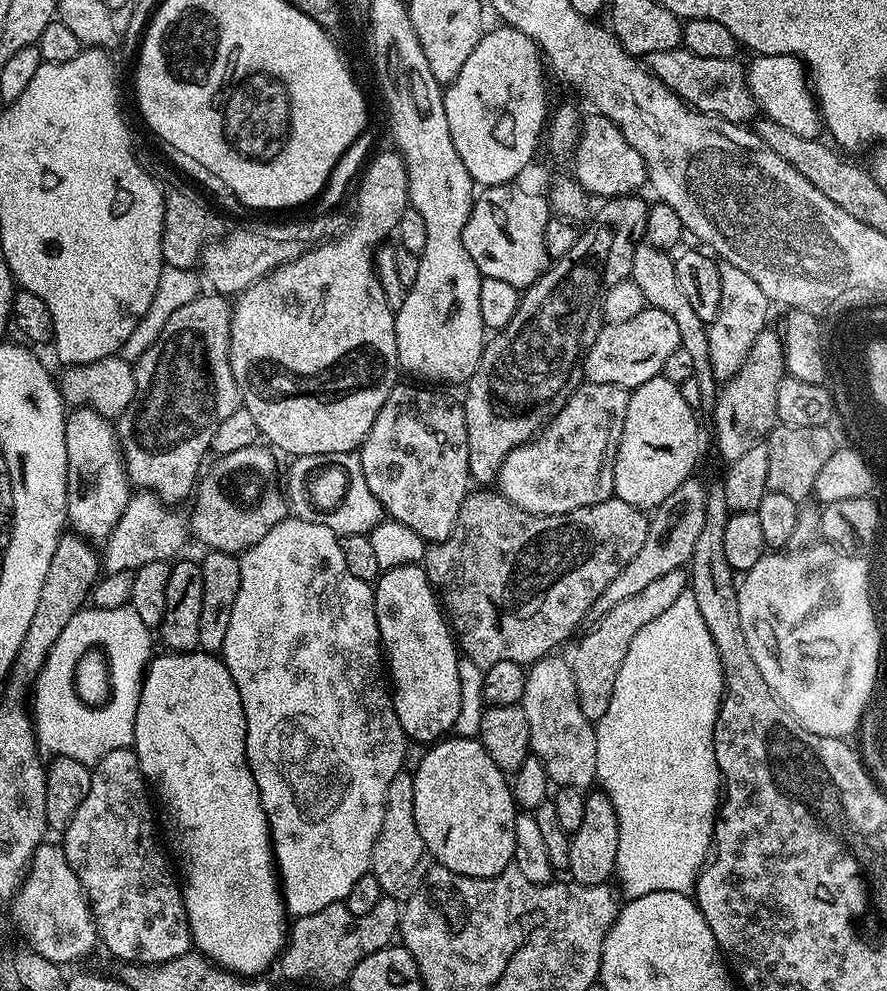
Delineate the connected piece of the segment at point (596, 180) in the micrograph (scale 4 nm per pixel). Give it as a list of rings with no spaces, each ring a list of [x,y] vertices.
[[[599,114],[585,115],[580,125],[580,137],[576,139],[576,147],[570,153],[572,169],[570,175],[584,187],[585,192],[593,197],[615,198],[617,196],[630,196],[645,187],[648,171],[646,162],[642,162],[642,154],[626,142],[622,130],[610,118]]]

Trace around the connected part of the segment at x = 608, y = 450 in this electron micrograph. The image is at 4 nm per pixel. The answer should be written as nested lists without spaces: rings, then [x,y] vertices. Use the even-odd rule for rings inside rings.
[[[581,383],[539,435],[504,456],[498,473],[499,495],[505,496],[514,506],[539,516],[566,514],[570,510],[589,508],[603,500],[613,499],[614,462],[622,438],[629,395],[629,389],[613,384]]]

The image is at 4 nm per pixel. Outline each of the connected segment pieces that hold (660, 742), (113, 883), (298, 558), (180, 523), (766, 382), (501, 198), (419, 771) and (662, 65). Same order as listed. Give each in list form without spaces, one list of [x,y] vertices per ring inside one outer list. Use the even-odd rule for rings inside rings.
[[[686,590],[669,608],[654,622],[646,622],[638,634],[630,642],[630,650],[626,650],[626,658],[622,658],[622,670],[618,670],[614,682],[614,694],[610,698],[610,707],[600,720],[595,721],[596,729],[596,778],[599,787],[614,802],[614,810],[618,814],[618,858],[615,875],[624,883],[625,897],[654,894],[655,892],[691,893],[696,886],[696,878],[701,868],[709,859],[712,850],[712,826],[716,822],[716,813],[722,799],[722,781],[718,762],[714,754],[714,722],[718,718],[720,699],[724,696],[724,671],[720,665],[720,655],[710,638],[710,630],[706,630],[706,622],[698,611],[698,602],[694,602],[694,594]]]
[[[123,748],[122,750],[110,750],[106,758],[102,758],[92,768],[92,777],[90,778],[90,790],[86,798],[82,798],[82,806],[74,810],[74,818],[70,818],[70,826],[65,828],[62,833],[62,847],[66,854],[66,862],[74,870],[78,882],[84,887],[84,892],[88,895],[88,904],[92,907],[92,916],[96,920],[96,935],[99,943],[108,947],[108,952],[112,956],[117,956],[117,961],[125,964],[161,964],[170,962],[170,958],[178,958],[182,954],[193,951],[192,931],[188,925],[188,915],[184,905],[184,893],[181,885],[172,881],[172,872],[168,869],[168,864],[164,861],[164,856],[160,853],[160,848],[156,845],[156,824],[152,821],[152,804],[150,799],[150,788],[144,779],[140,763],[132,748]]]
[[[285,518],[270,530],[266,530],[266,535],[258,542],[254,542],[254,546],[245,548],[239,561],[242,582],[238,598],[234,598],[234,610],[230,610],[230,626],[226,630],[222,659],[230,670],[230,678],[234,678],[234,686],[238,686],[238,694],[242,698],[242,710],[246,714],[248,769],[258,786],[262,810],[268,819],[268,833],[272,836],[272,854],[278,869],[284,907],[287,915],[295,918],[314,914],[331,904],[341,903],[350,894],[354,882],[369,875],[374,842],[382,830],[388,787],[405,767],[406,737],[396,717],[392,694],[384,677],[386,668],[382,663],[378,622],[374,614],[376,594],[373,585],[350,574],[350,569],[342,559],[342,546],[338,536],[318,522]]]
[[[137,491],[122,510],[122,518],[118,526],[109,534],[102,544],[102,568],[105,573],[135,572],[146,566],[146,562],[155,560],[171,561],[181,555],[180,547],[184,539],[189,539],[190,528],[179,516],[175,507],[169,506],[154,492]]]
[[[770,330],[761,331],[750,346],[738,370],[729,380],[723,381],[715,397],[716,409],[712,412],[712,424],[716,427],[716,452],[731,462],[742,458],[750,446],[761,443],[777,423],[776,391],[778,382],[784,379],[784,346],[779,335]]]
[[[513,183],[490,184],[481,192],[484,193],[481,196],[479,193],[473,199],[470,218],[466,218],[466,230],[462,230],[462,246],[466,246],[466,254],[474,258],[474,266],[478,266],[481,277],[498,278],[519,290],[529,288],[550,267],[550,257],[544,249],[544,231],[550,219],[548,201],[544,196],[525,194]]]
[[[452,734],[435,741],[425,752],[428,753],[421,758],[420,765],[412,772],[412,781],[414,822],[418,826],[418,834],[422,834],[427,855],[439,867],[454,870],[454,874],[474,878],[490,878],[502,874],[512,864],[514,822],[518,815],[509,777],[501,768],[494,766],[494,758],[486,754],[486,750],[476,738]]]
[[[681,46],[650,54],[646,58],[646,67],[689,108],[698,112],[709,112],[710,115],[720,116],[731,124],[744,126],[757,115],[758,109],[748,89],[745,65],[738,61],[736,58],[702,58]]]

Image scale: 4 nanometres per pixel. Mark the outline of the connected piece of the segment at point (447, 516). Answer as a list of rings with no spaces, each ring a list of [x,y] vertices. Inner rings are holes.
[[[397,383],[386,402],[382,402],[382,410],[378,410],[378,418],[374,418],[374,426],[370,426],[370,434],[360,445],[358,453],[366,484],[381,504],[387,519],[414,530],[425,542],[435,542],[445,540],[452,532],[462,502],[468,497],[470,450],[463,403],[459,399],[451,400],[444,392],[435,392],[432,389],[435,387],[420,387],[424,388]]]

